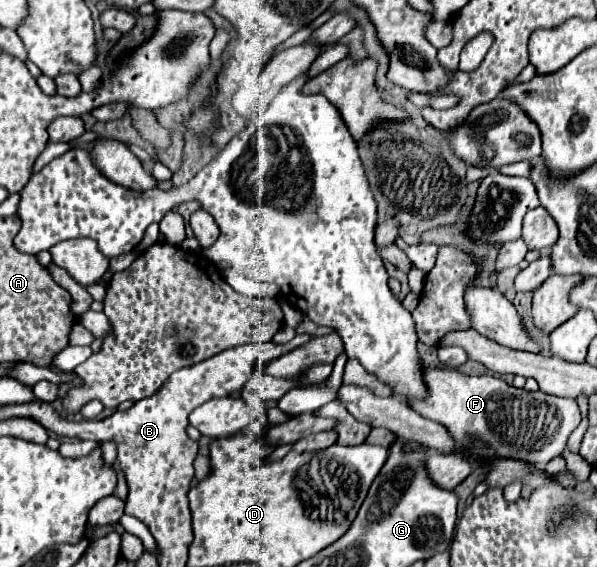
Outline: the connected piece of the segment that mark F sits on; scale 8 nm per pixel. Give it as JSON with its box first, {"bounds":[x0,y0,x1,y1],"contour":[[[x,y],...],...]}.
{"bounds":[409,367,581,463],"contour":[[[425,367],[425,387],[429,387],[429,395],[425,399],[413,399],[409,403],[417,413],[433,419],[449,429],[455,439],[465,439],[465,435],[477,435],[483,439],[497,457],[503,459],[519,459],[529,463],[549,463],[567,443],[567,437],[581,421],[581,411],[575,399],[545,395],[543,391],[525,391],[513,385],[505,385],[505,381],[481,375],[465,375],[447,367]]]}

